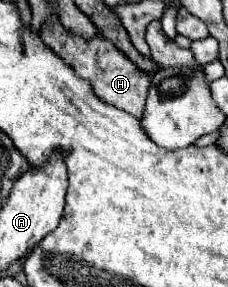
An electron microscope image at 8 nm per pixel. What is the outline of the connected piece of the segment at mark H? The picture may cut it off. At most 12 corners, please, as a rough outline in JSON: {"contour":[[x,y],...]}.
{"contour":[[49,17],[43,43],[101,101],[141,119],[149,75],[111,41]]}

